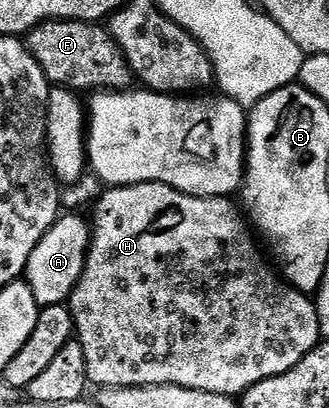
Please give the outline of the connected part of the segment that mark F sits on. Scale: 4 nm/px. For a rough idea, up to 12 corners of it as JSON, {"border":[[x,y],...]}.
{"border":[[47,20],[25,43],[52,85],[126,92],[137,77],[102,23]]}

